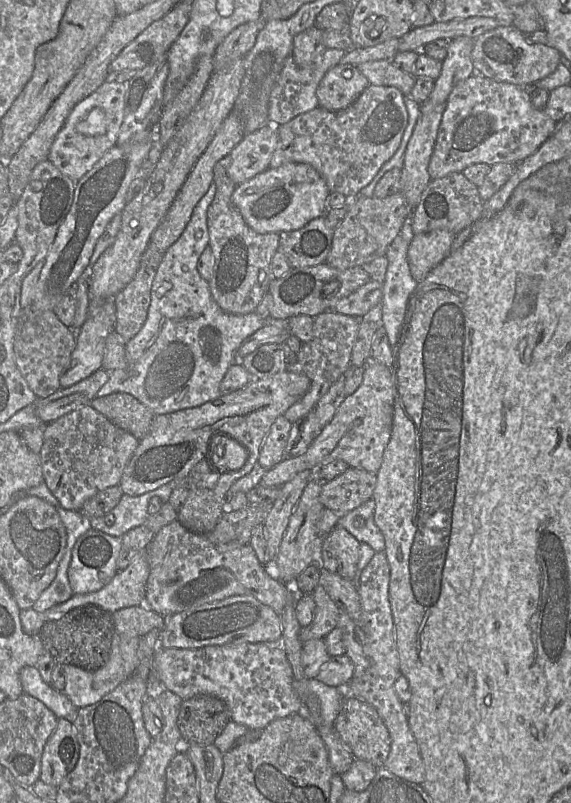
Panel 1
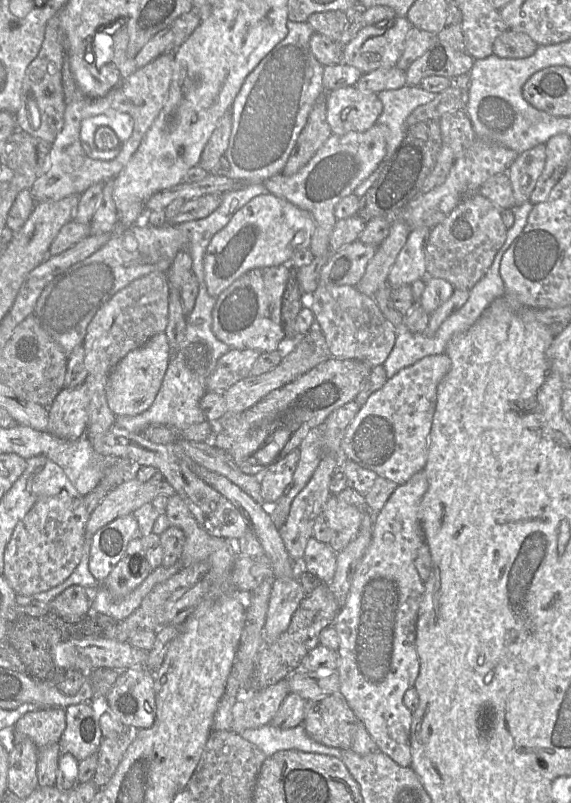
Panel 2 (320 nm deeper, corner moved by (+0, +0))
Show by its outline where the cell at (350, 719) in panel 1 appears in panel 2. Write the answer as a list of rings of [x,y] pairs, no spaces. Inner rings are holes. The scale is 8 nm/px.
[[[342,695],[308,700],[302,725],[307,735],[325,746],[349,750],[361,720]]]

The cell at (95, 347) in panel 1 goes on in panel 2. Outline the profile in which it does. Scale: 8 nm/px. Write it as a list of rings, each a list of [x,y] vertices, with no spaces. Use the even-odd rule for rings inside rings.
[[[84,384],[62,388],[48,407],[48,432],[68,440],[85,435],[88,425],[89,395]]]

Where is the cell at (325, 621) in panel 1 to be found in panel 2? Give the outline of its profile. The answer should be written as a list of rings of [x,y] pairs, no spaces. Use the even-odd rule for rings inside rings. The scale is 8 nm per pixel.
[[[288,677],[262,690],[255,688],[241,689],[240,687],[237,700],[232,708],[231,731],[241,734],[246,729],[255,729],[269,724],[289,693]]]

